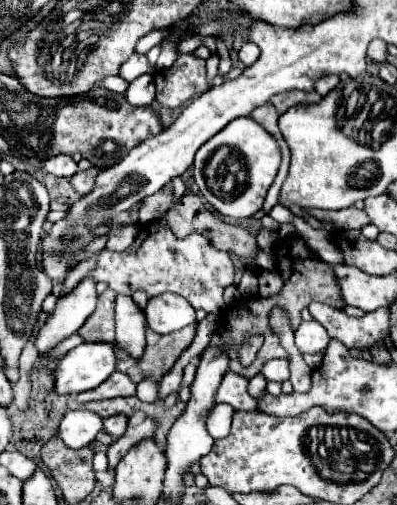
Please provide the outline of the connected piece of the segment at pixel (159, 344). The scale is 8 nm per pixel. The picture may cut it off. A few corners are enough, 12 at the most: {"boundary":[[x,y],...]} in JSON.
{"boundary":[[196,325],[162,337],[148,329],[144,357],[118,351],[118,371],[160,383],[190,347]]}

